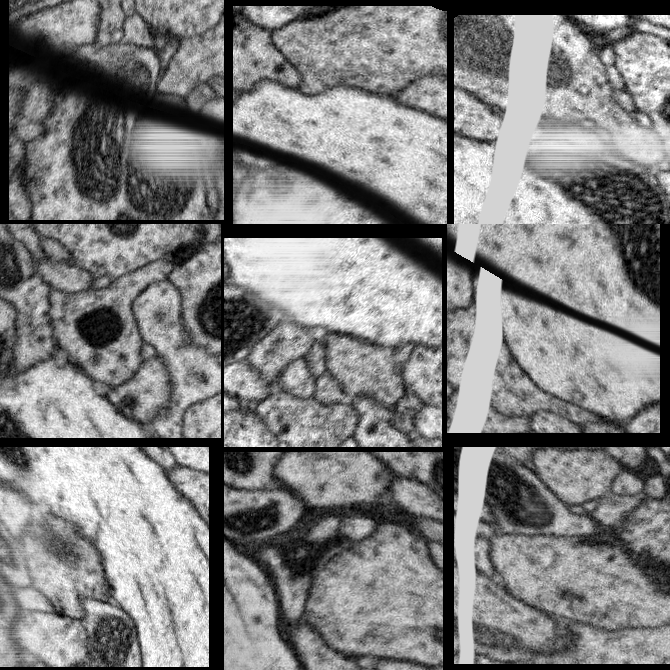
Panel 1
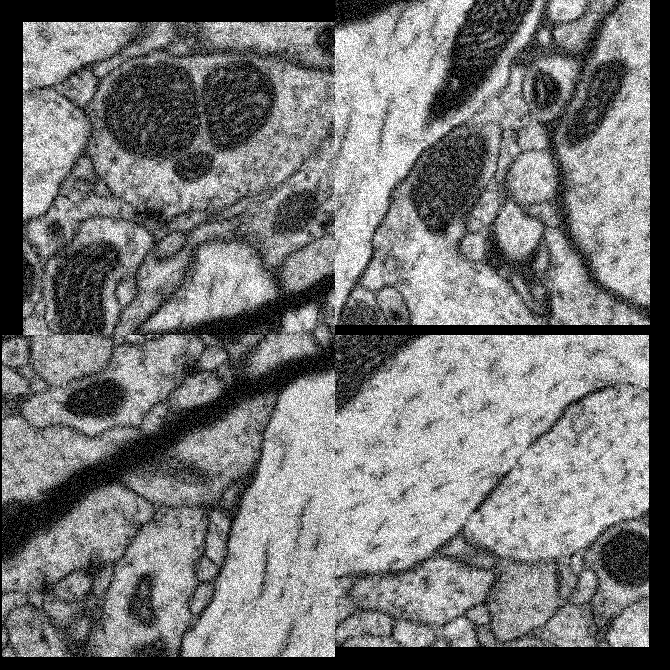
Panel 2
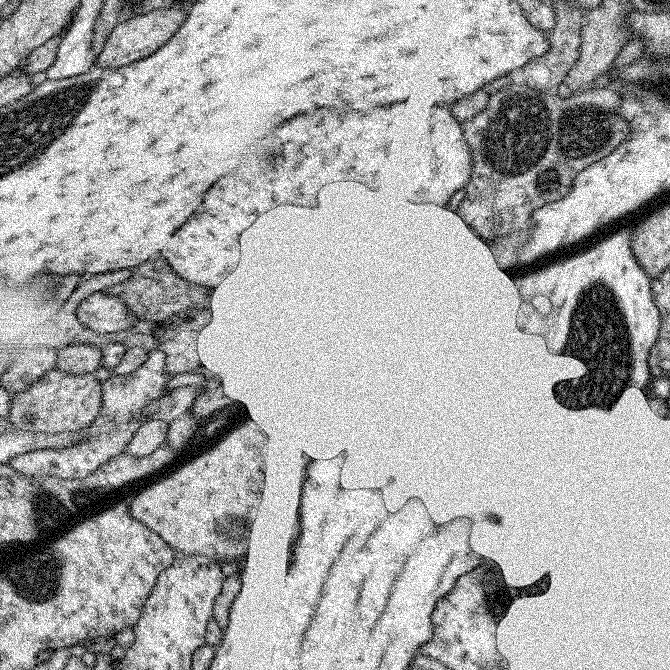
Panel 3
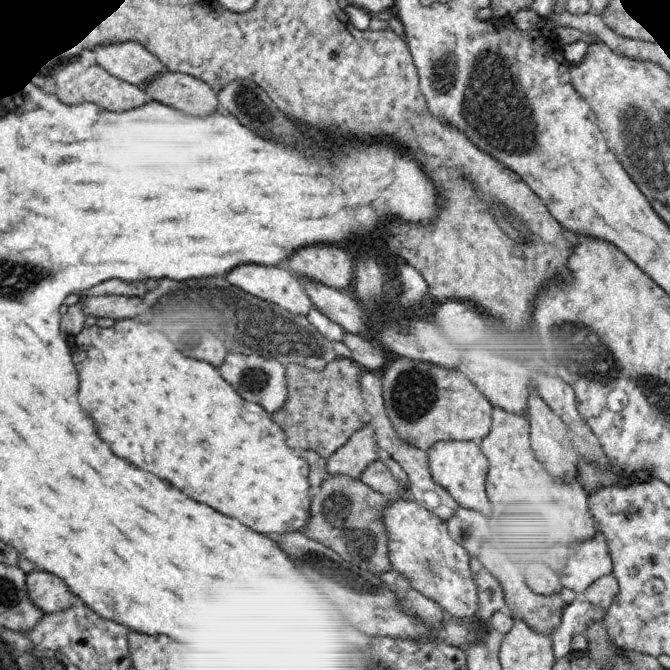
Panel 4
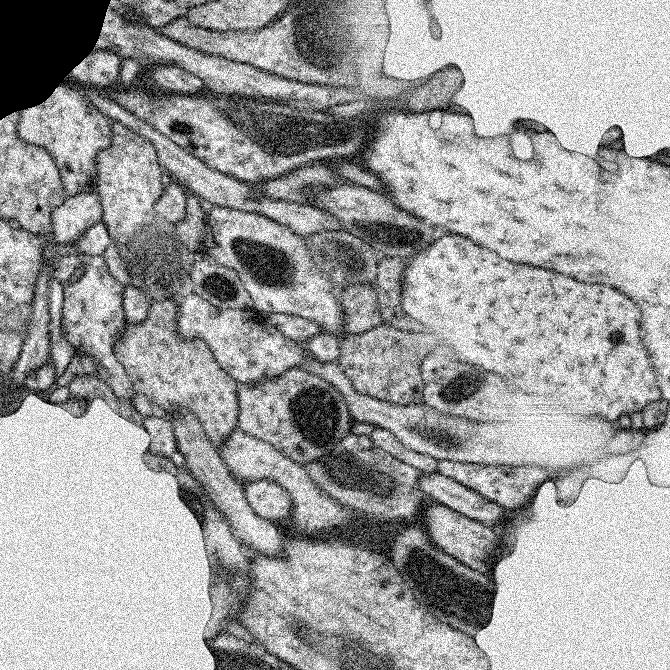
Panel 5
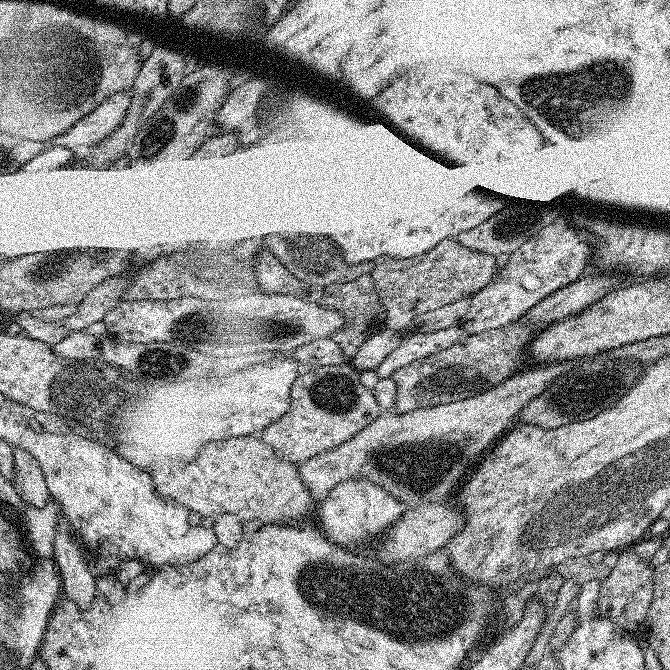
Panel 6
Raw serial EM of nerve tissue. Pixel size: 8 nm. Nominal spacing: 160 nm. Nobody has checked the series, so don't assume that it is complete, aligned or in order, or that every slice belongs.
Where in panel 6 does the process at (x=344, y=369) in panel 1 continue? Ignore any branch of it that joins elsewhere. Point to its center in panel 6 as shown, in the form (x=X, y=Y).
(x=327, y=408)

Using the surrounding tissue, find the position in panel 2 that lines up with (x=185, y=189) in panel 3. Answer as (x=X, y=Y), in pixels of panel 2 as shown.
(x=508, y=449)

